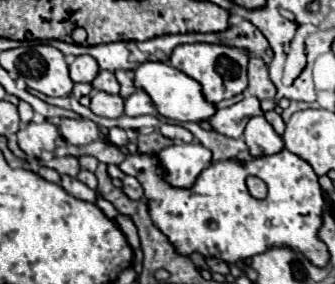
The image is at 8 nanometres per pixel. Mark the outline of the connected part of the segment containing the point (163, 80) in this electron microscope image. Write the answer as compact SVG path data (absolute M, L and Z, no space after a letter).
M163 61L141 63L133 71L133 83L137 89L143 89L151 97L159 115L163 115L167 119L175 119L179 123L185 123L185 121L197 121L199 123L199 121L207 121L215 113L215 107L205 101L205 97L201 93L201 85L195 79L181 73L179 69L171 67L169 63L163 63Z

